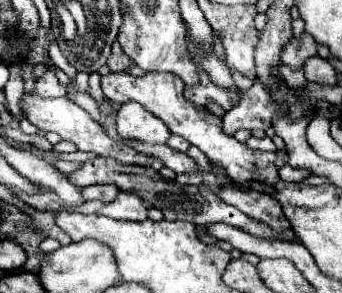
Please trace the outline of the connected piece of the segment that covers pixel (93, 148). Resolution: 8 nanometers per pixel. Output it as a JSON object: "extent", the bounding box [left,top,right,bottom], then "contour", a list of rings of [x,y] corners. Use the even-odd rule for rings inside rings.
{"extent":[21,95,163,171],"contour":[[[23,95],[21,97],[21,109],[23,115],[37,125],[43,131],[55,131],[57,135],[61,135],[61,139],[75,143],[75,147],[79,151],[91,151],[95,155],[103,155],[103,157],[111,157],[123,165],[143,165],[143,167],[151,167],[155,171],[159,171],[163,167],[163,163],[159,159],[149,159],[147,155],[141,155],[137,151],[133,151],[133,147],[129,145],[121,145],[121,143],[113,143],[113,139],[109,139],[109,135],[105,135],[103,127],[83,109],[79,107],[75,101],[71,101],[69,97],[59,97],[59,99],[41,99],[37,95]]]}

